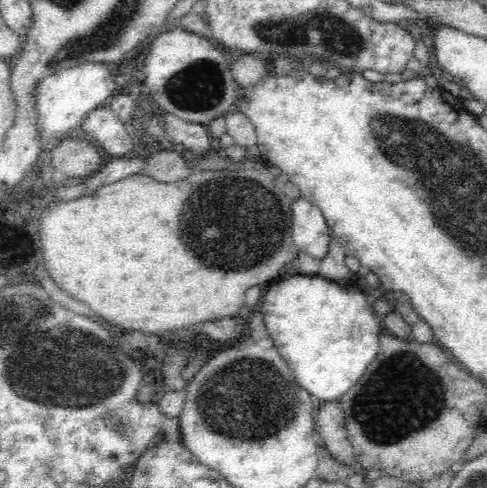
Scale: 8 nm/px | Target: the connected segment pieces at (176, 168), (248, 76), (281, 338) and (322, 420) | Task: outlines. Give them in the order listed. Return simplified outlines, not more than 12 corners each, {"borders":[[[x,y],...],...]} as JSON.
{"borders":[[[150,148],[144,174],[177,183],[194,173],[176,151]],[[231,52],[230,66],[241,88],[255,85],[271,66],[252,54]],[[317,274],[260,305],[302,389],[346,394],[377,357],[364,291]],[[340,402],[318,414],[318,439],[348,467],[358,467]]]}

